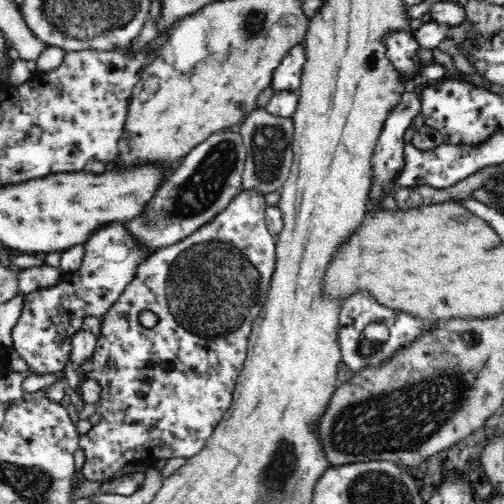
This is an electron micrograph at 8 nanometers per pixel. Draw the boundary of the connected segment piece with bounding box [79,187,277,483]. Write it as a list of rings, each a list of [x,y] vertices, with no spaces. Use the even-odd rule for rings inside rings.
[[[244,187],[234,195],[232,200],[229,200],[226,208],[216,214],[207,224],[200,226],[198,230],[190,233],[186,238],[148,255],[136,267],[132,280],[118,295],[115,303],[99,318],[100,337],[96,339],[91,355],[79,364],[81,377],[83,379],[96,380],[100,385],[99,398],[95,401],[95,412],[100,414],[100,420],[86,434],[80,435],[79,444],[82,452],[84,452],[84,457],[86,457],[84,466],[81,469],[81,476],[85,477],[86,480],[103,483],[114,478],[126,466],[135,466],[137,464],[146,470],[157,465],[160,460],[167,461],[177,457],[191,458],[202,450],[212,432],[215,432],[226,411],[231,407],[233,392],[246,360],[248,338],[252,334],[253,322],[266,302],[276,266],[277,239],[272,236],[265,224],[267,206],[266,197],[262,191],[258,191],[256,187],[251,189]],[[148,310],[156,315],[156,324],[144,328],[144,324],[138,318],[140,318],[140,312],[148,312]]]

